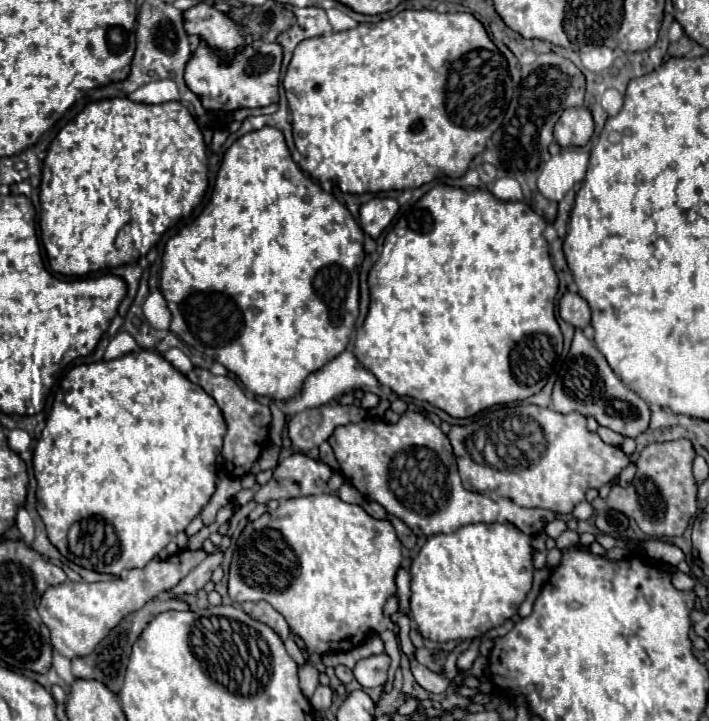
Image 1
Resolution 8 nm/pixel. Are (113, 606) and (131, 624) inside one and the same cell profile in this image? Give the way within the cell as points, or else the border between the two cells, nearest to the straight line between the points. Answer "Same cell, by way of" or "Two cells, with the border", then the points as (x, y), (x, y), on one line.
Two cells, with the border (106, 638), (106, 635), (109, 635), (109, 632), (114, 627), (117, 627), (118, 623), (121, 623), (126, 615), (135, 613), (146, 603), (149, 603)

